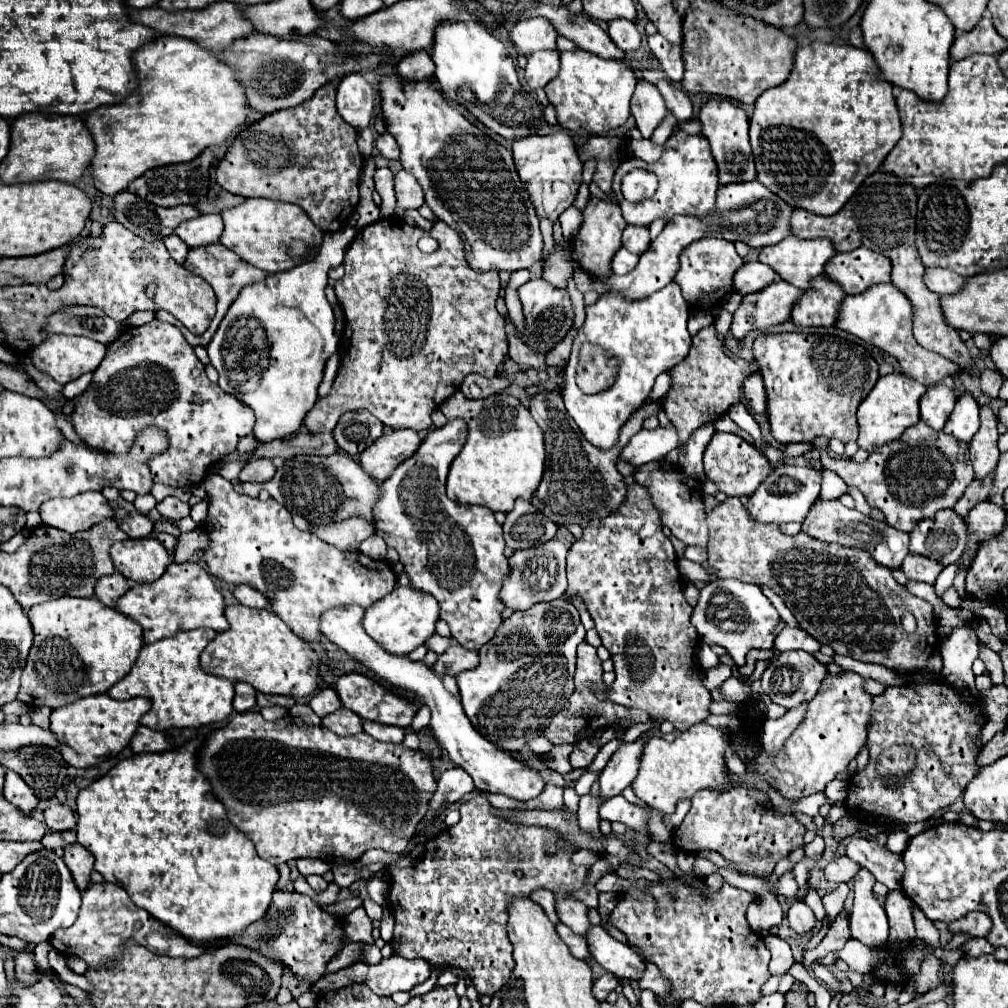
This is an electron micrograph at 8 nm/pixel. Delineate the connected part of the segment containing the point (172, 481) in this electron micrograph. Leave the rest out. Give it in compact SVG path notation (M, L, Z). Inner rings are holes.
M155 318L143 326L127 326L121 336L107 346L107 354L95 370L93 382L83 394L75 398L71 422L75 426L75 432L89 446L107 450L111 454L129 454L141 430L151 426L161 428L161 432L167 434L169 448L149 458L149 468L155 482L179 488L201 484L213 464L231 454L231 450L235 450L237 442L243 436L251 434L253 412L249 410L249 406L209 382L209 378L205 376L205 366L195 356L193 346L183 338L179 328ZM185 414L201 414L201 418L197 418L197 422L185 422Z

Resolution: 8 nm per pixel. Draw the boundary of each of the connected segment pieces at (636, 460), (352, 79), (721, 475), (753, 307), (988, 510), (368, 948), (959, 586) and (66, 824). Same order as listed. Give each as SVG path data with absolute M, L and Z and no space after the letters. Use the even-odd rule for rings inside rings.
M641 428L621 450L619 458L639 468L647 462L661 460L673 448L677 448L677 432L673 428L655 428L655 430Z
M361 74L345 76L337 88L337 110L341 118L357 130L371 124L375 100L377 90Z
M717 432L713 436L713 442L709 442L703 454L703 464L705 464L707 478L715 482L721 492L737 498L751 496L759 488L759 484L775 470L771 462L755 446L751 446L737 434L725 434L725 432Z
M775 280L767 288L743 296L743 302L733 314L731 334L737 340L743 340L747 332L747 320L751 322L753 330L765 330L773 324L781 324L791 318L791 310L795 302L805 294L805 290L795 288L785 280Z
M981 502L969 512L969 518L965 522L973 526L977 542L985 542L997 538L1003 532L1007 524L1007 512L1001 506L993 506L991 502Z
M359 942L361 948L363 948L363 958L367 964L377 964L381 962L381 950L375 946L375 944L367 944L367 942Z
M971 563L967 568L965 568L965 570L960 570L953 580L953 587L955 588L958 595L960 595L962 599L969 599L969 596L967 596L967 592L965 589L965 578L967 570L969 569L970 565Z
M55 804L55 806L49 806L45 810L45 824L49 830L63 832L63 830L73 830L77 820L75 820L75 814L69 806Z

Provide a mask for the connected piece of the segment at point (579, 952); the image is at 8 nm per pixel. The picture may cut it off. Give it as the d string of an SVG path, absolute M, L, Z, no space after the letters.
M559 924L557 926L557 934L559 938L569 946L569 952L575 956L575 958L581 958L581 960L587 960L589 958L589 948L587 948L587 942L581 934L575 934L573 930L569 930L569 926L565 924Z

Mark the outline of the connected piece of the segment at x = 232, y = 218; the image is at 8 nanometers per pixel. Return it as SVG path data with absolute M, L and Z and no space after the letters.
M247 198L241 206L227 208L221 212L225 222L225 232L221 236L221 244L239 254L245 262L265 270L265 272L283 272L291 266L291 258L287 254L289 244L293 240L303 240L307 246L317 248L323 240L323 230L319 230L301 210L301 206L281 202L281 200L265 200L265 198Z

